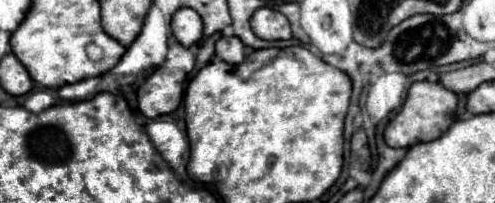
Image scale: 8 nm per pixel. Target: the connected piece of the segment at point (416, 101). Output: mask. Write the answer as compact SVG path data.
M414 82L408 90L408 96L404 100L402 110L390 120L384 140L392 148L408 148L418 142L432 142L440 138L450 124L454 122L454 112L456 112L456 94L450 92L448 88L442 88L438 82Z

